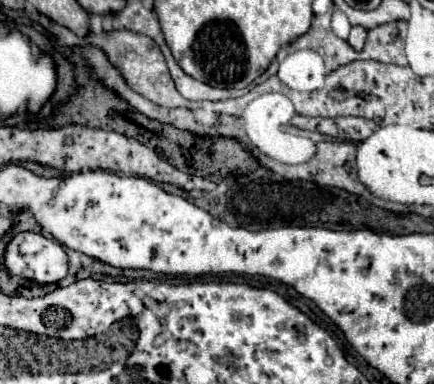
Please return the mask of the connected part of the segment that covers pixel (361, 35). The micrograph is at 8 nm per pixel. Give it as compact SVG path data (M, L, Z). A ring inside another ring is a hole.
M352 27L352 31L350 31L350 37L348 37L348 43L356 49L356 51L360 51L362 47L364 47L364 41L366 41L366 29L364 27Z

